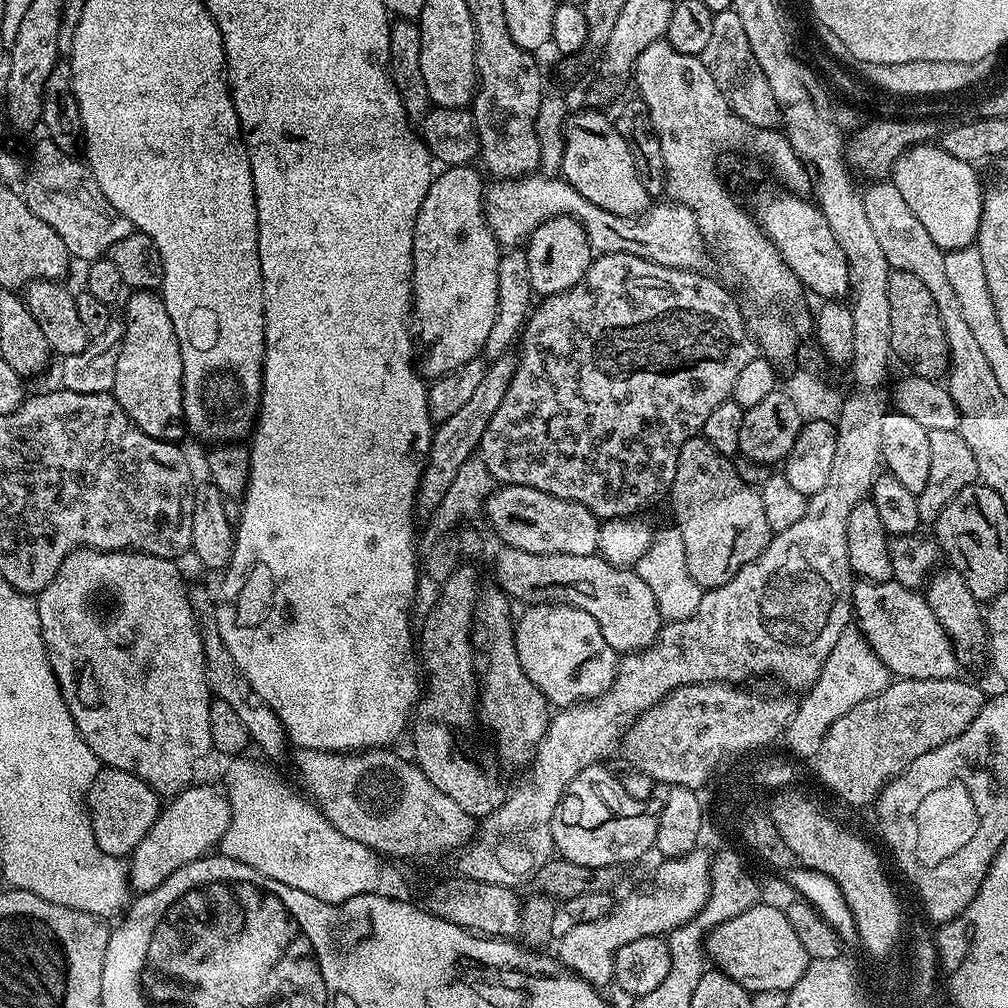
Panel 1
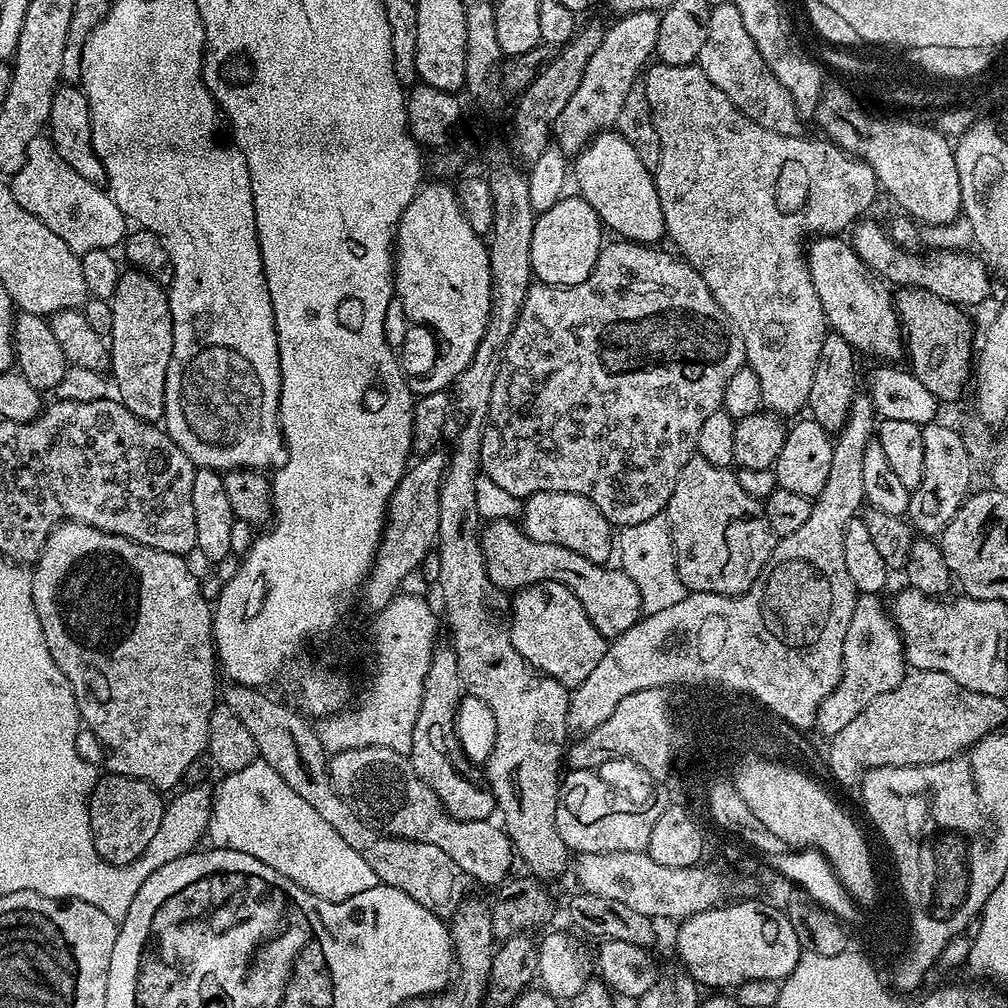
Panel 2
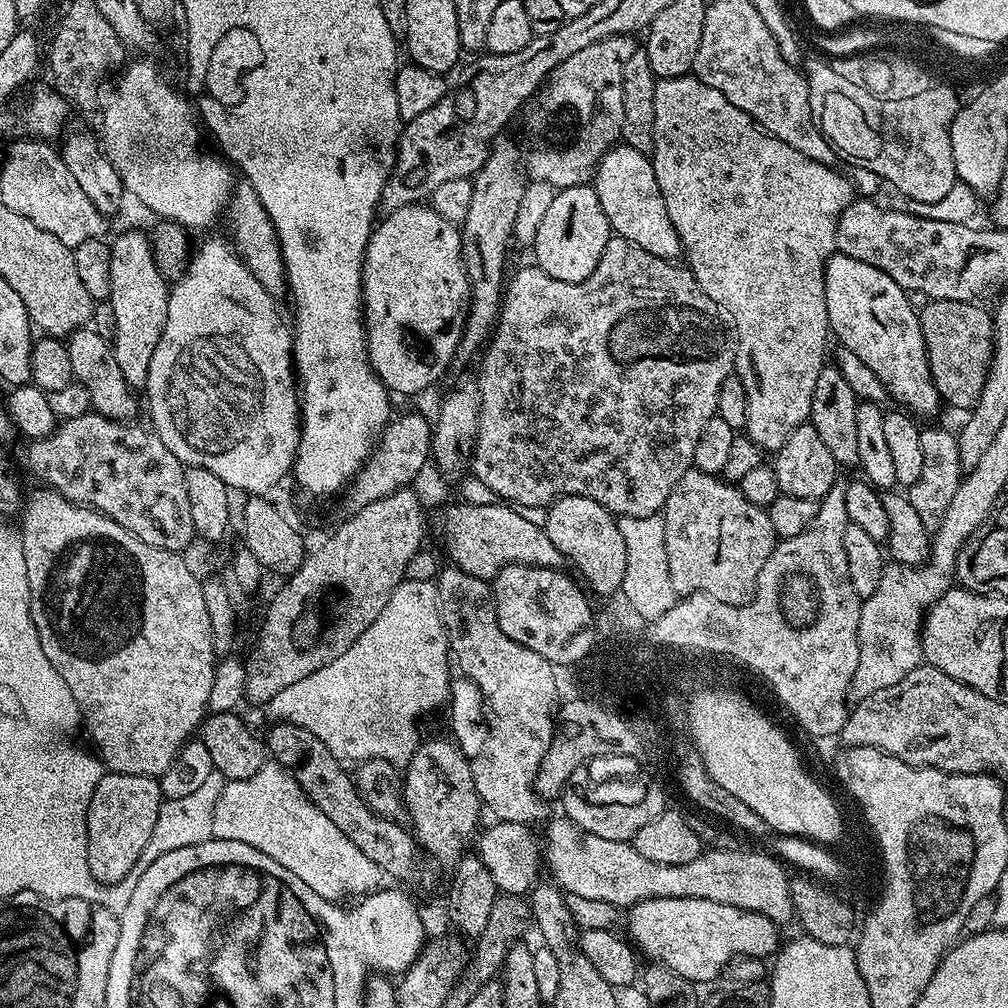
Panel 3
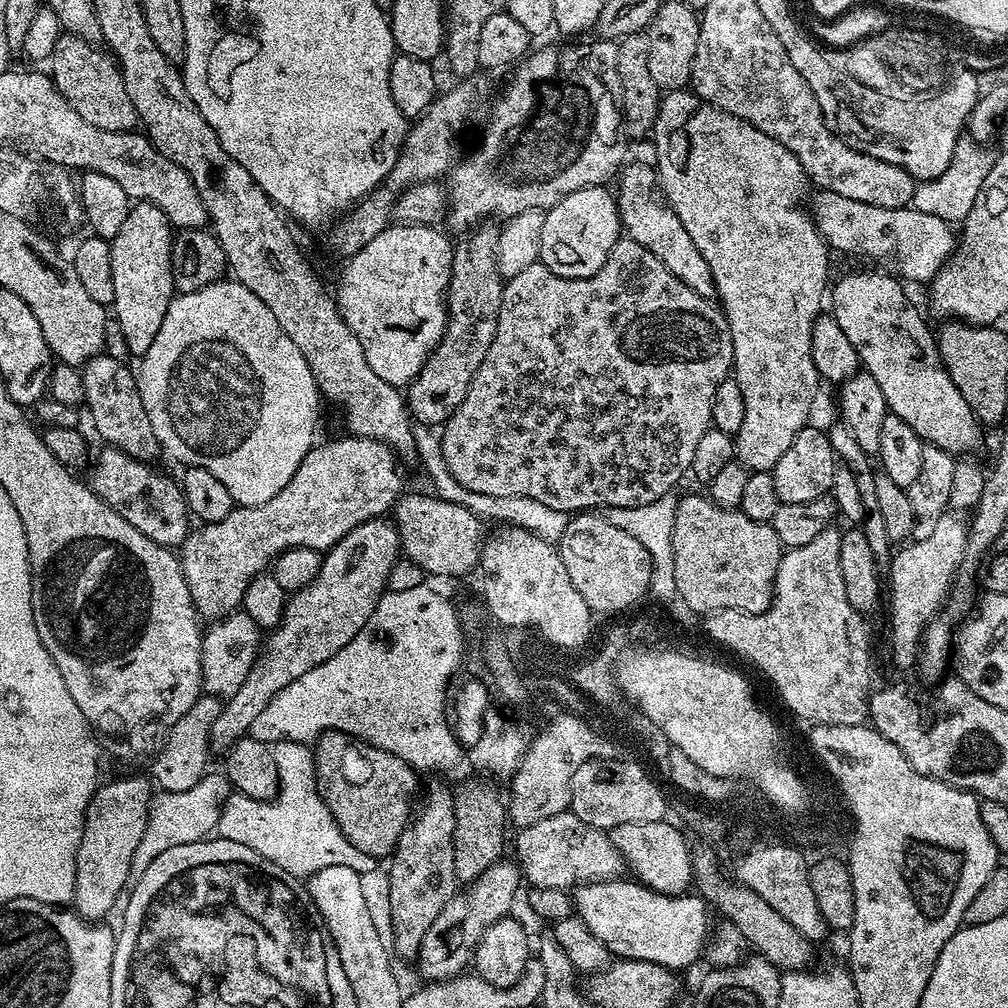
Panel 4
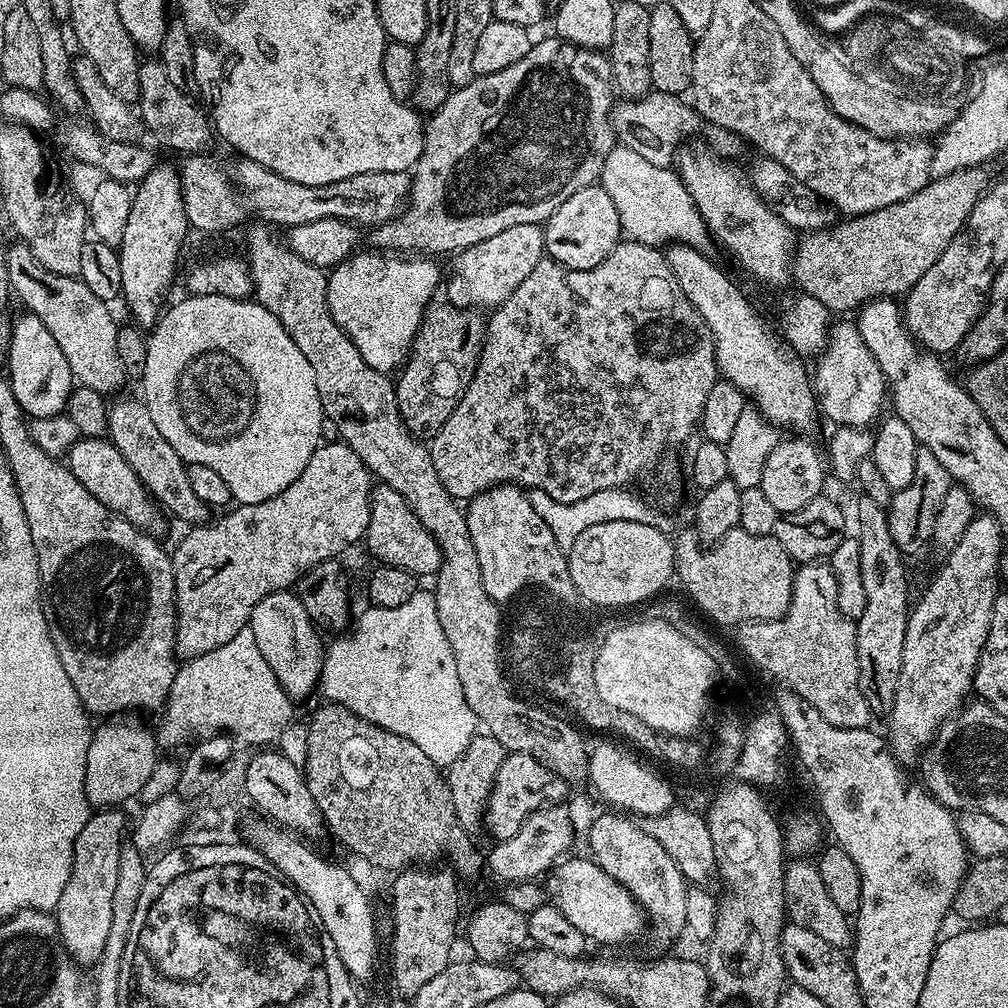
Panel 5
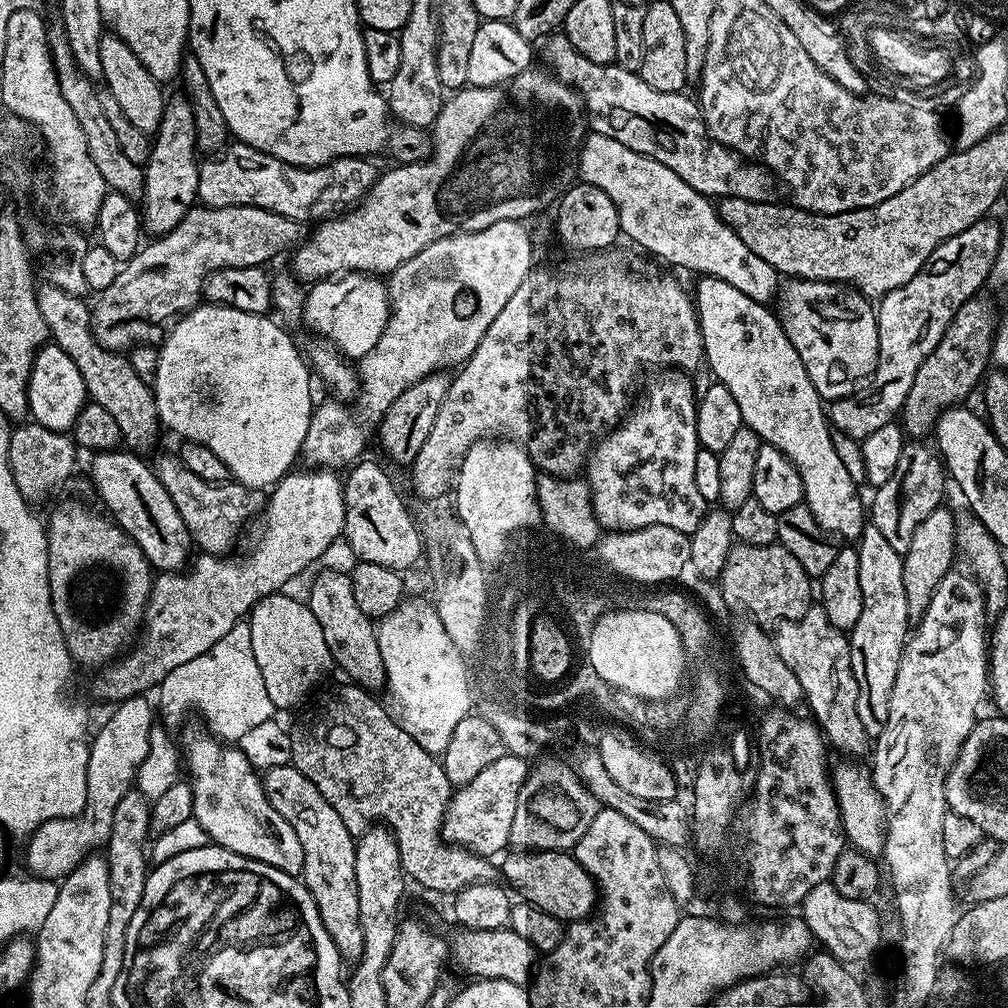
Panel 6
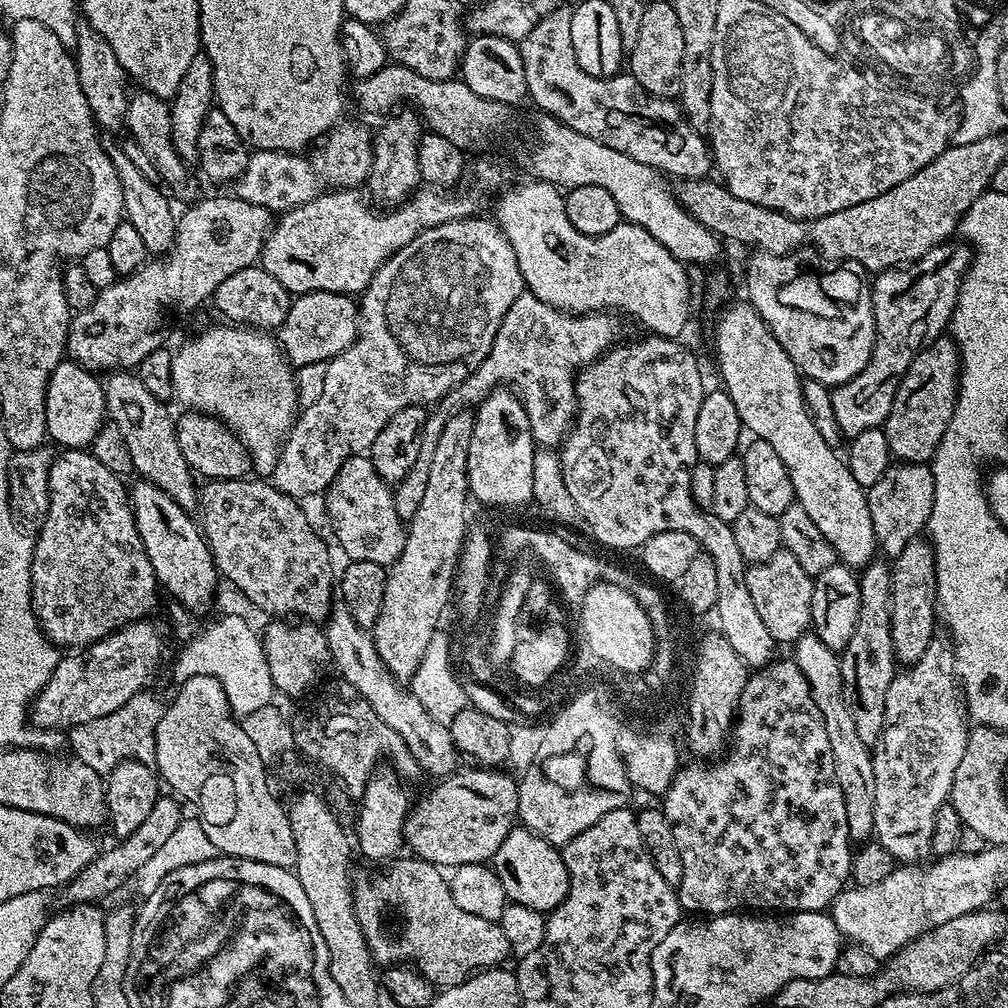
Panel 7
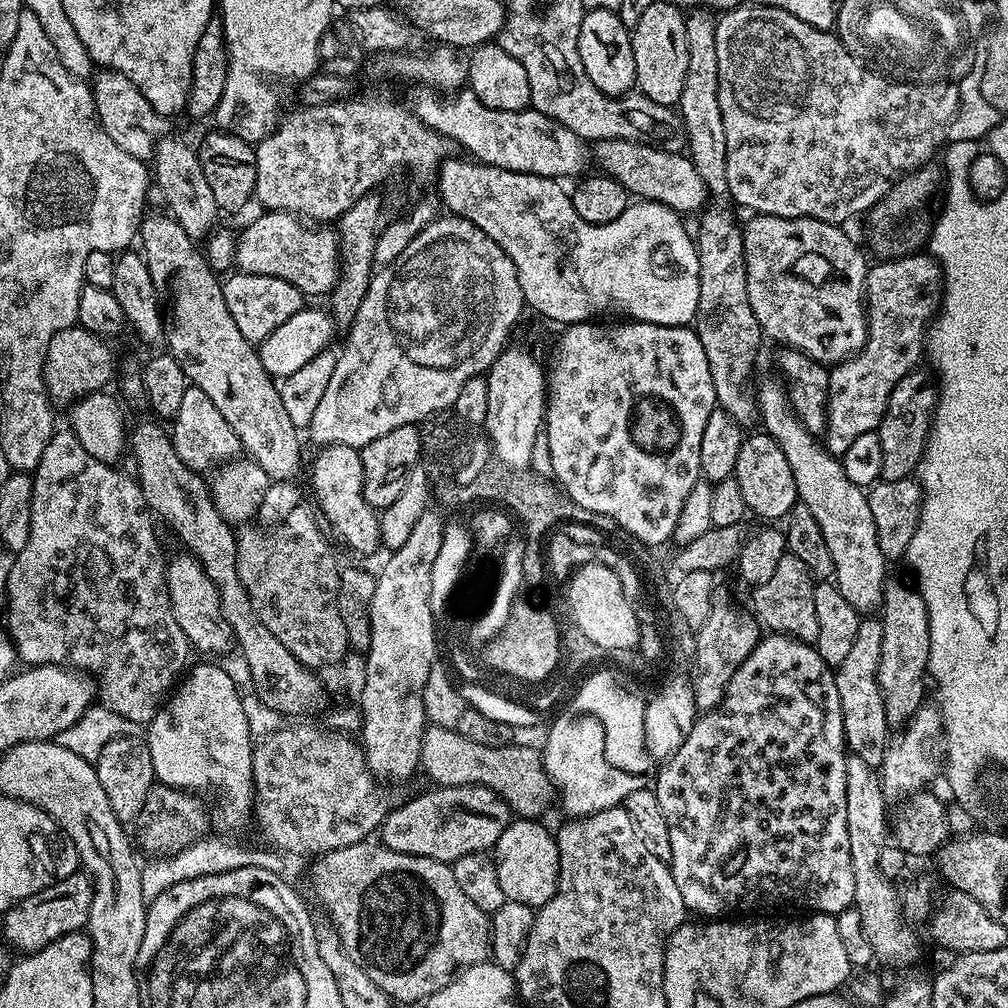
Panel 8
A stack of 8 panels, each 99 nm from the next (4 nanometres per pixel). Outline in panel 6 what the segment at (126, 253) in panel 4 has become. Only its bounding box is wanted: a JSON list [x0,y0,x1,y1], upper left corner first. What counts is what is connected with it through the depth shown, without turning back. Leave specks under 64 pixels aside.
[142,95,201,237]

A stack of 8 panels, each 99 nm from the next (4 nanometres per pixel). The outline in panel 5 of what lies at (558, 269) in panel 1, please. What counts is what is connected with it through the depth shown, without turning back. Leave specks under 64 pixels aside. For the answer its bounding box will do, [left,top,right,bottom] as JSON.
[542,186,622,270]

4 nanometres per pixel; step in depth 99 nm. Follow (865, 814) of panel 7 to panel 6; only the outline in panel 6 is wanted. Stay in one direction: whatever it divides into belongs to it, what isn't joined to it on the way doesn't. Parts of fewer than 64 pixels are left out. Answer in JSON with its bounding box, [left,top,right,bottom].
[774,606,870,758]

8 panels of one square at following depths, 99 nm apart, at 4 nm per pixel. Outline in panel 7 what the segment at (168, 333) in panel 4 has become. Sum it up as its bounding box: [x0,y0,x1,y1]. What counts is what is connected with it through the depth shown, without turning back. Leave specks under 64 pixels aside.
[172,326,298,474]

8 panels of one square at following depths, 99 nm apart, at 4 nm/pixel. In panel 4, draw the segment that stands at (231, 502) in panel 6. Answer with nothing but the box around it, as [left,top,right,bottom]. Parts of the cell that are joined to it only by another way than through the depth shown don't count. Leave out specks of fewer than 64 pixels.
[83,354,162,462]

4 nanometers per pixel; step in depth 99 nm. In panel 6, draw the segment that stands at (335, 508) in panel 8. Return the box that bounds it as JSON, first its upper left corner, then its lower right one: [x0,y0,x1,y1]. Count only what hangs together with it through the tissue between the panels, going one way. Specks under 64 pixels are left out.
[343,458,425,570]

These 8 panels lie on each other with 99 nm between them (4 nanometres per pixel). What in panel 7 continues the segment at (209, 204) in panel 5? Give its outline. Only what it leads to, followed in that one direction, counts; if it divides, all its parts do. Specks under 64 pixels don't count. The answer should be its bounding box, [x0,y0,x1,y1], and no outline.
[234,151,321,214]

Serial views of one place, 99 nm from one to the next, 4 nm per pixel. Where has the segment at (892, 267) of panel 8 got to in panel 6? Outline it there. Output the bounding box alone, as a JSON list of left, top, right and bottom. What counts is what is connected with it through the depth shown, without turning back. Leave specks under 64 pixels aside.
[830,218,1002,441]

